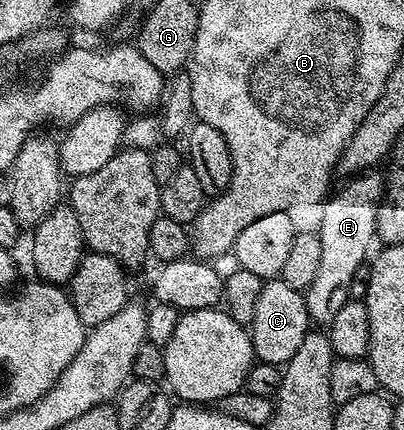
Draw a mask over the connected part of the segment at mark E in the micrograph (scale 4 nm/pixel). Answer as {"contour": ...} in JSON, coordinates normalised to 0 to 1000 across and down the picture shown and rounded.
{"contour":[[[906,395],[856,419],[864,421],[854,437],[839,440],[834,456],[832,447],[817,453],[792,486],[790,547],[800,563],[800,591],[790,598],[780,656],[752,672],[765,742],[785,758],[812,758],[829,730],[839,730],[842,716],[864,700],[871,649],[879,647],[879,633],[906,612],[916,593],[913,574],[928,567],[933,547],[933,481],[953,451],[950,407],[933,395]]]}

